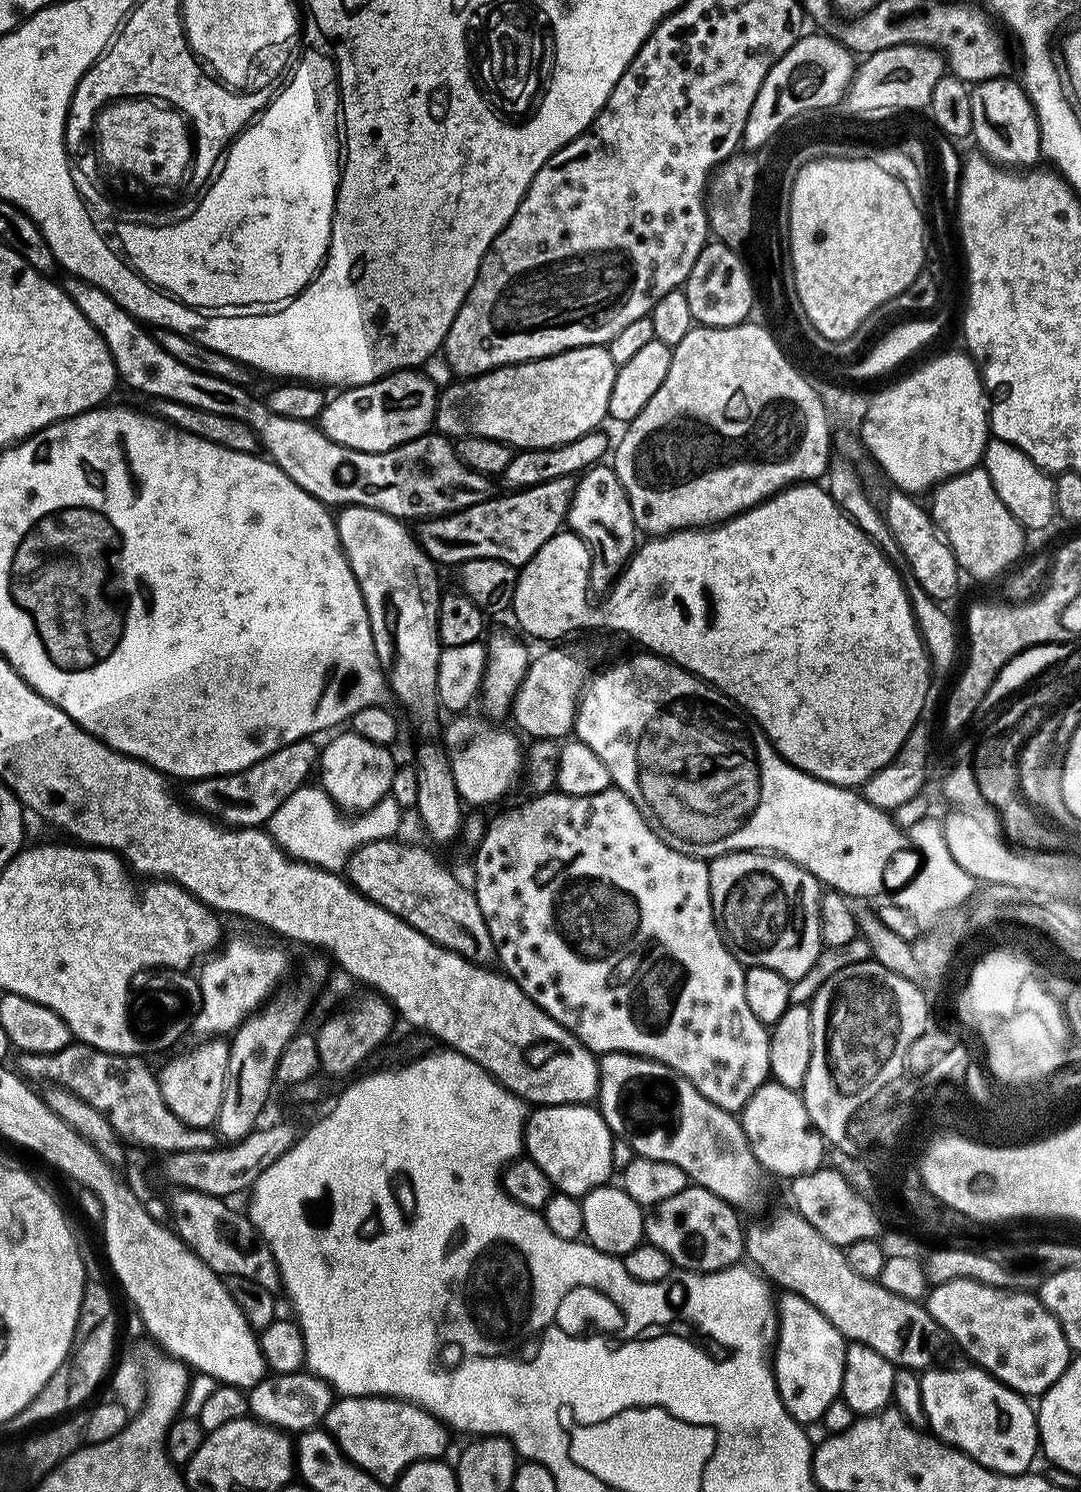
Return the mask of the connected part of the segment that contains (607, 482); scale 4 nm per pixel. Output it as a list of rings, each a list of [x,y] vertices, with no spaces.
[[[601,462],[579,477],[566,521],[567,527],[584,540],[592,555],[589,586],[596,594],[607,593],[638,547],[638,529],[626,490],[622,490],[622,482],[618,482],[615,467],[606,465]]]

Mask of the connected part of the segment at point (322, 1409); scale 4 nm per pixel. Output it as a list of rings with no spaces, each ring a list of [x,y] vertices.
[[[310,1370],[290,1374],[265,1375],[247,1393],[248,1411],[263,1424],[270,1424],[281,1432],[299,1434],[313,1431],[323,1421],[334,1403],[334,1389]]]

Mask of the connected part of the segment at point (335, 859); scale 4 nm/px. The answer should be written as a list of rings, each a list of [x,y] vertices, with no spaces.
[[[305,786],[294,790],[294,794],[274,810],[266,830],[292,859],[305,860],[307,864],[317,864],[327,872],[339,873],[354,849],[375,840],[393,839],[400,828],[400,816],[402,809],[391,794],[383,796],[373,808],[351,816],[337,808],[323,788]]]

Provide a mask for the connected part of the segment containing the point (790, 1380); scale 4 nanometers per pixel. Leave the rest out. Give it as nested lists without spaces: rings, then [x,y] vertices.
[[[784,1292],[778,1300],[778,1335],[774,1345],[772,1371],[776,1374],[776,1389],[780,1391],[786,1410],[802,1426],[823,1421],[830,1402],[840,1396],[844,1373],[844,1335],[826,1319],[806,1298],[793,1292]]]

